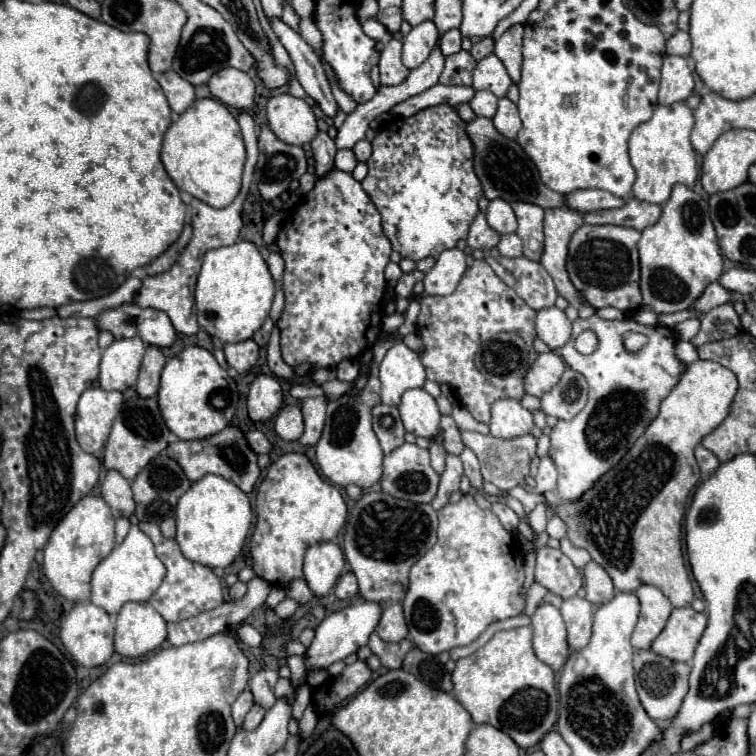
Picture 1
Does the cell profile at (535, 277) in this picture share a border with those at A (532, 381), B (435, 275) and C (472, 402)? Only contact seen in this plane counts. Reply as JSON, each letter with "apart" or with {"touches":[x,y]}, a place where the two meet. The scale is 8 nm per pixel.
{"A":"apart","B":"apart","C":{"touches":[507,284]}}

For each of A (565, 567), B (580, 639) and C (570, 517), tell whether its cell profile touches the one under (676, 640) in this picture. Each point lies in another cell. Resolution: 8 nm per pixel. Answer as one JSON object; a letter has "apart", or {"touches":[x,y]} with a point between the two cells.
{"A":"apart","B":"apart","C":{"touches":[681,607]}}

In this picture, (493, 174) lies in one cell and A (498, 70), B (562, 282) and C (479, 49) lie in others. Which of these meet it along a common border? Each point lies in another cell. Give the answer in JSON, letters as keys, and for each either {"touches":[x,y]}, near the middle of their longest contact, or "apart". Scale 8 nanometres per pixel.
{"A":"apart","B":{"touches":[555,207]},"C":"apart"}

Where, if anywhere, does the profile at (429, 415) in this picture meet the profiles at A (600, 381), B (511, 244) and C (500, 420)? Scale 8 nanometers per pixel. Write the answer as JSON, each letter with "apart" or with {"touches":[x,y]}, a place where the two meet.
{"A":"apart","B":"apart","C":"apart"}

